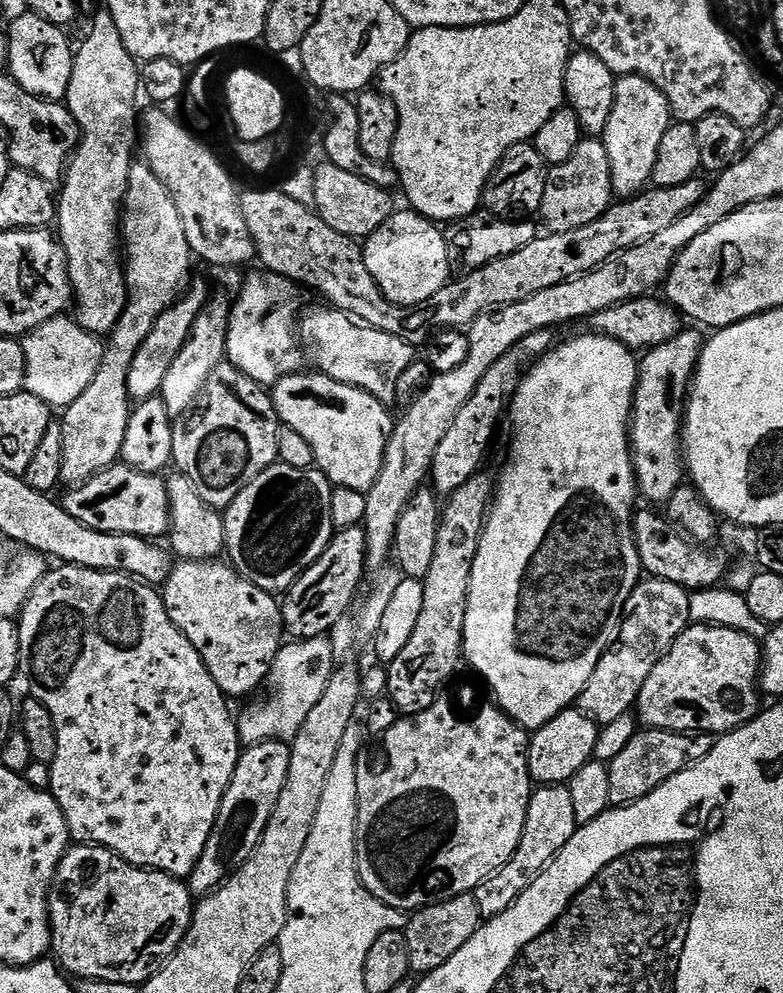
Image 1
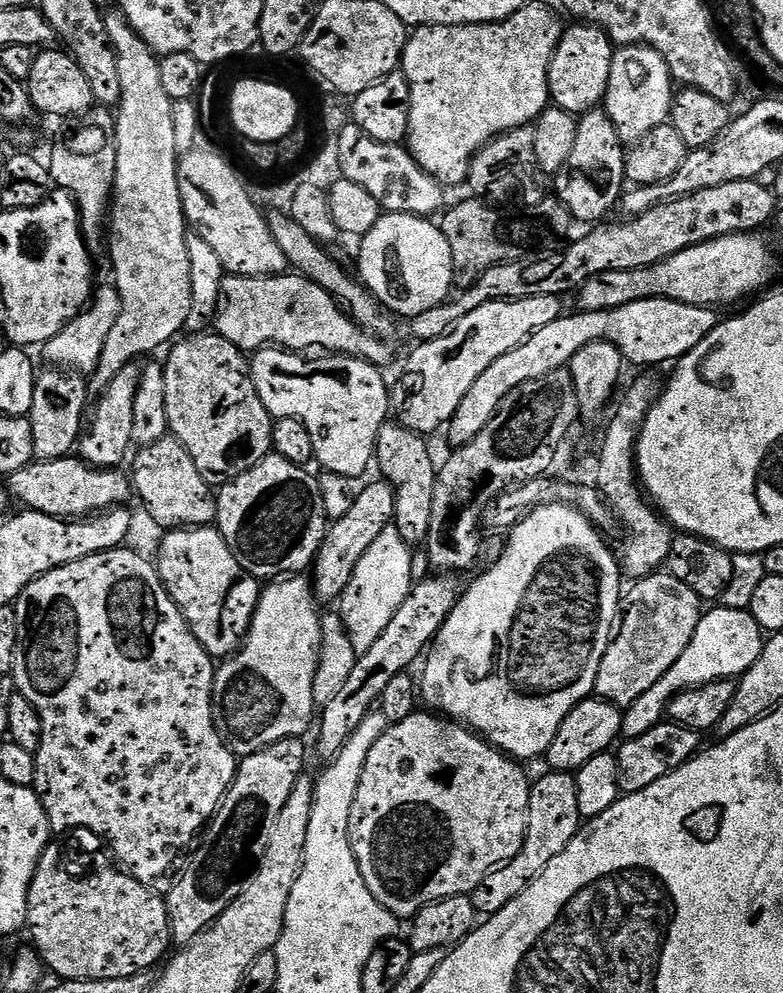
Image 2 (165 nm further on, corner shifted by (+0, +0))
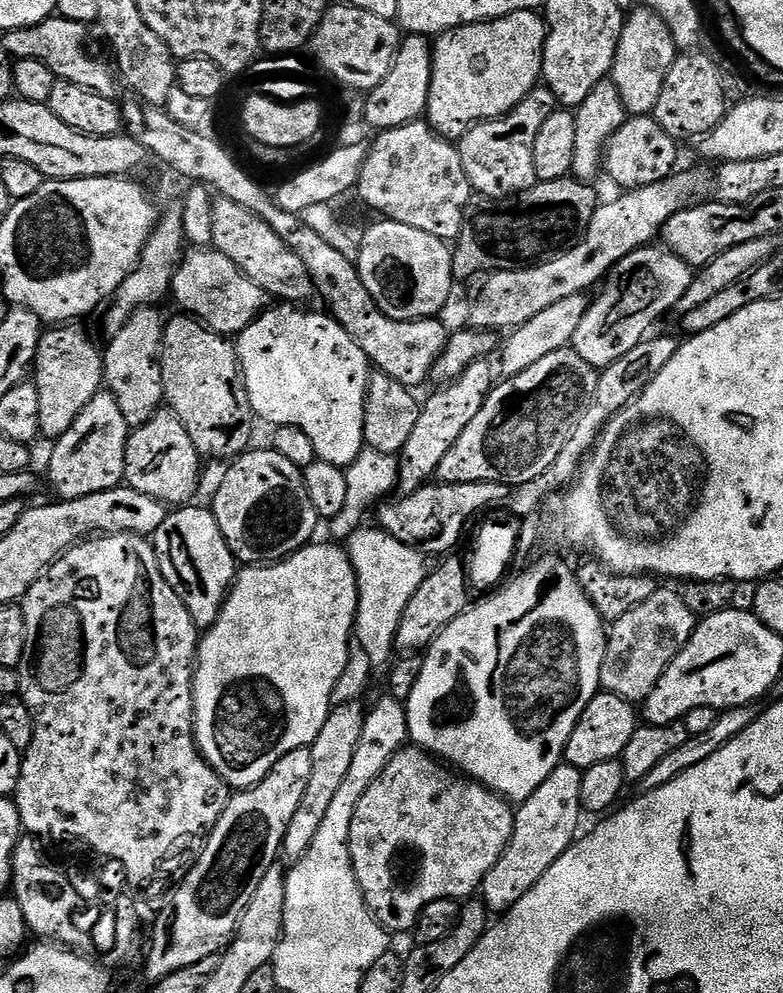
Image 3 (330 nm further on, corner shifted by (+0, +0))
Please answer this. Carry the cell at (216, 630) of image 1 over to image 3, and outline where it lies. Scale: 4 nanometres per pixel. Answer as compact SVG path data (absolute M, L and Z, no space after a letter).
M180 506L169 511L166 522L158 526L151 541L162 578L166 578L174 594L182 598L197 629L207 630L220 617L224 600L236 580L238 561L230 546L226 546L226 538L222 538L222 530L218 530L214 514L207 507L192 507Z

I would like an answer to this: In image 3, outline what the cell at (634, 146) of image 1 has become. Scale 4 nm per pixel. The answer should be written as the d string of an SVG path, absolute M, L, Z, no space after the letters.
M633 7L627 13L624 29L618 38L618 50L614 54L614 66L610 79L622 94L624 108L632 116L646 116L655 113L658 94L662 94L662 82L676 61L678 49L668 24L652 8Z

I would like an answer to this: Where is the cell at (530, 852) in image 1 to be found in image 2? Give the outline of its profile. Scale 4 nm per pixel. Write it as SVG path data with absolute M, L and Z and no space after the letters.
M545 771L545 776L540 781L532 784L530 794L530 806L528 807L528 825L526 826L526 838L522 842L522 850L514 859L503 864L500 868L494 869L490 875L470 894L472 905L476 908L481 917L487 918L498 914L526 886L530 886L543 874L546 866L570 846L570 842L580 833L582 821L578 814L578 790L576 789L576 778L570 772Z

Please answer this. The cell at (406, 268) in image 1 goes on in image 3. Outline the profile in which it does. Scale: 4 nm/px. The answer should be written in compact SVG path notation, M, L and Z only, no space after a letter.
M381 219L359 237L360 256L355 265L374 302L395 320L426 320L441 315L452 292L453 249L426 230L402 226L402 222Z

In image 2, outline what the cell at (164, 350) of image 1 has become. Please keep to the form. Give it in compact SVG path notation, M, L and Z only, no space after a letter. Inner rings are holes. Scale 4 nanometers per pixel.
M135 363L127 364L118 374L114 374L114 382L106 386L99 393L97 402L90 412L90 423L80 437L78 445L79 459L93 468L121 467L128 448L133 447L132 435L134 434L134 394L138 394L138 382L141 369ZM96 408L96 409L95 409ZM92 424L92 425L91 425Z

